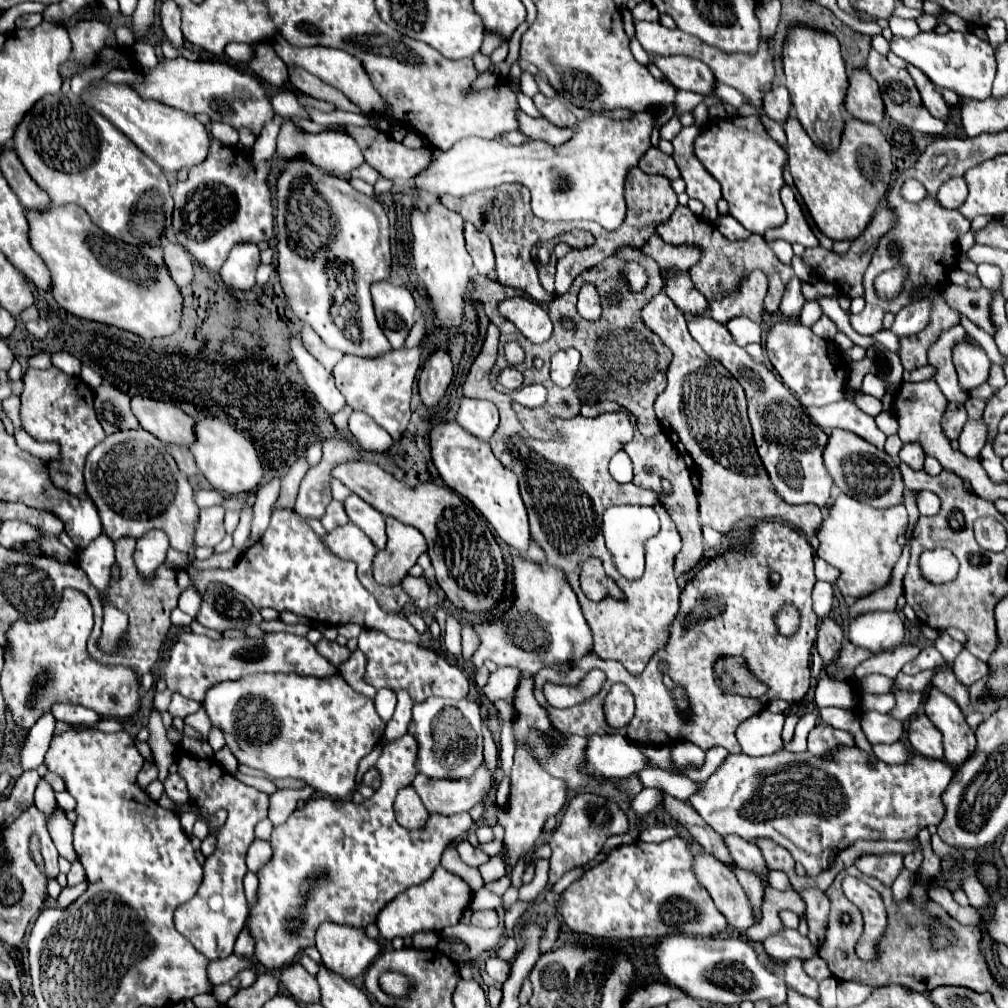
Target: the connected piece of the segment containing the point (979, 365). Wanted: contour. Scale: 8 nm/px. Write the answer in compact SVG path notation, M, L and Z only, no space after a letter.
M960 340L952 348L952 360L964 390L972 390L986 382L992 362L982 346L972 344L970 340Z

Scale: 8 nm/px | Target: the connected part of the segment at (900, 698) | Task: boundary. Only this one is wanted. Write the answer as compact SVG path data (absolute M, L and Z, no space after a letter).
M894 680L890 693L896 696L896 708L892 712L888 712L888 716L896 718L896 720L908 720L912 714L916 714L925 694L924 692L898 690L895 687Z

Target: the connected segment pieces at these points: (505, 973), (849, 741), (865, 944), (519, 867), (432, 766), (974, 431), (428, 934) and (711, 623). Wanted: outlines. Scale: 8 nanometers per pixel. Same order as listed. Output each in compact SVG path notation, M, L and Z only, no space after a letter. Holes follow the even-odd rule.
M494 956L494 958L490 958L490 960L486 962L486 972L488 972L488 976L494 978L496 982L504 984L504 980L508 980L508 976L510 976L510 964Z
M818 724L808 734L808 752L812 752L814 756L826 756L838 744L854 746L854 736L846 730L838 730L828 724Z
M846 876L842 882L842 890L850 902L854 902L864 916L864 936L856 946L856 954L864 960L872 960L876 956L876 942L886 928L886 910L878 892L874 892L862 880Z
M524 854L524 856L520 858L518 864L516 865L516 868L514 868L511 874L511 885L515 886L518 889L522 886L521 877L525 870L525 861L528 858L528 856L528 854Z
M432 698L412 708L412 730L418 742L416 768L428 778L470 778L482 764L482 716L476 702Z
M968 420L964 424L964 430L960 434L960 450L962 454L966 454L968 458L978 458L980 450L984 448L986 444L986 428L984 428L984 420L978 420L978 422L972 422Z
M432 931L418 932L412 936L412 946L418 950L430 949L436 947L438 943L438 934Z
M762 520L750 526L748 538L744 546L730 546L706 566L694 572L692 580L680 592L680 608L676 618L670 624L670 638L668 642L650 658L648 666L640 676L630 676L620 662L616 660L602 660L594 652L584 654L580 660L572 662L566 672L556 672L554 668L542 668L534 674L534 696L538 704L548 712L548 718L556 730L586 736L586 734L610 734L614 732L602 712L604 698L612 684L622 682L630 688L636 700L636 716L632 722L620 730L620 734L628 734L628 738L642 746L670 746L680 740L688 740L702 750L710 750L714 746L724 746L732 754L740 752L738 740L734 736L736 728L748 720L750 716L758 714L764 704L756 698L736 696L734 692L726 690L716 672L716 660L724 656L742 656L748 660L750 670L754 674L770 674L770 700L776 696L778 700L798 702L808 694L810 688L810 648L816 642L818 632L818 652L824 662L830 662L838 656L838 650L844 640L844 632L834 618L824 618L818 628L818 618L812 612L810 592L816 582L814 578L814 562L812 562L812 546L806 538L790 524L778 520ZM778 572L782 578L778 584L770 582L770 574ZM792 602L802 612L800 628L794 636L784 638L778 634L772 616L784 604ZM668 660L670 676L674 684L684 688L688 698L688 714L680 712L670 690L662 684L658 662ZM592 668L600 668L606 674L606 684L594 698L570 706L570 708L554 708L546 702L542 694L544 682L556 684L576 684L588 674Z

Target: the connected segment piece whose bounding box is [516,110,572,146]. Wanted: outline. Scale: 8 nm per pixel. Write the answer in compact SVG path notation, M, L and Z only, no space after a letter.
M522 110L516 112L516 118L518 118L518 130L530 140L542 140L550 146L560 146L568 138L572 138L572 128L556 128L548 120L532 118Z

